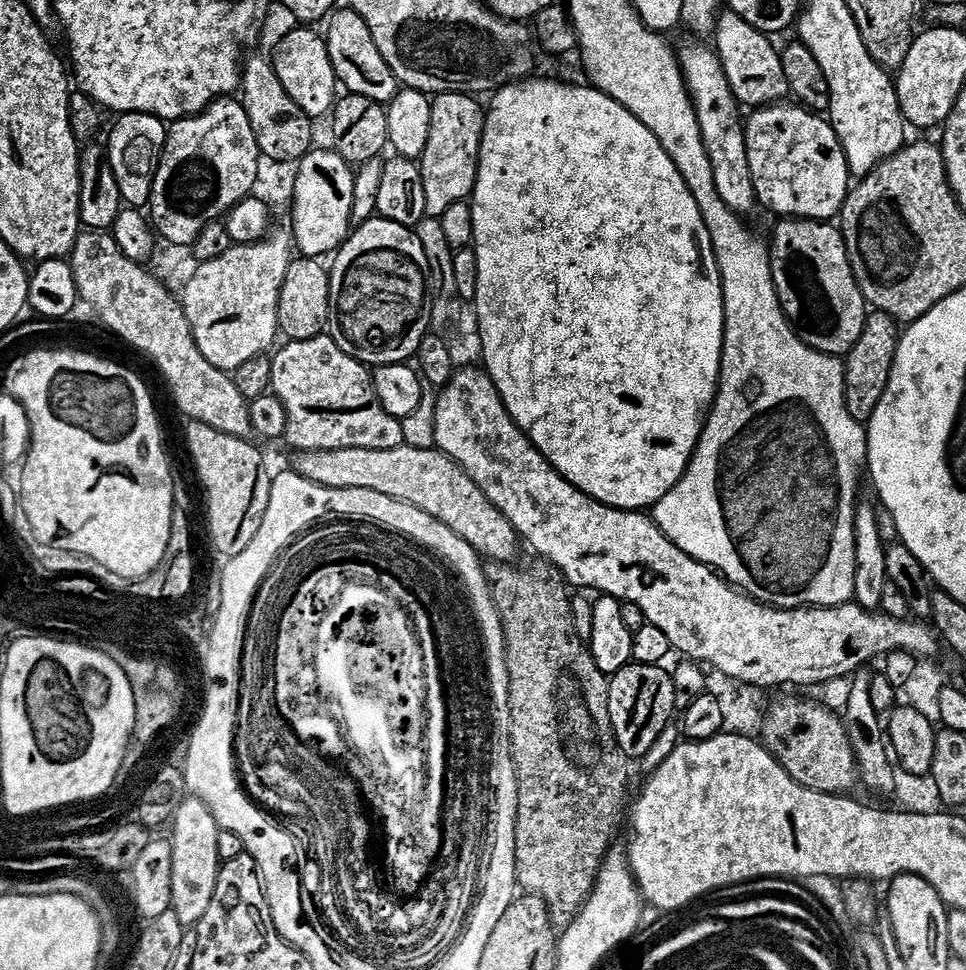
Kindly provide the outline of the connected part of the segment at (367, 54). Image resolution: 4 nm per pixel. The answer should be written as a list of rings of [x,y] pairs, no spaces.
[[[341,8],[328,13],[324,18],[324,28],[322,27],[324,43],[336,79],[347,93],[386,104],[396,96],[397,78],[386,66],[385,59],[378,53],[378,48],[372,44],[371,37],[368,37],[365,20],[350,8]]]

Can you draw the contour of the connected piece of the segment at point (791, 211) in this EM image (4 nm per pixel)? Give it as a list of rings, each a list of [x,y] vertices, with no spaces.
[[[775,104],[757,107],[753,111],[756,113],[749,120],[747,117],[742,124],[744,153],[748,159],[748,169],[752,175],[752,185],[759,207],[777,212],[777,217],[780,218],[831,221],[832,215],[835,212],[837,215],[843,209],[850,191],[848,159],[836,137],[836,131],[823,115],[816,116],[820,114],[807,107],[795,108],[792,104]]]

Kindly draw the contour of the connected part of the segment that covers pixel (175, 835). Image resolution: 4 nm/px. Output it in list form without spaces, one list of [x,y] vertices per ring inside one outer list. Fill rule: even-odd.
[[[185,797],[176,808],[170,829],[171,868],[171,909],[179,922],[186,928],[200,921],[214,904],[215,884],[222,866],[217,844],[219,826],[215,822],[209,807],[198,797]]]

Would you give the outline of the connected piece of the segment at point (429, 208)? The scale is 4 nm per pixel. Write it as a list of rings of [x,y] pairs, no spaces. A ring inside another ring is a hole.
[[[451,91],[432,99],[427,145],[418,162],[425,200],[425,215],[440,218],[452,203],[471,197],[476,184],[479,142],[484,135],[485,111],[473,95]]]

